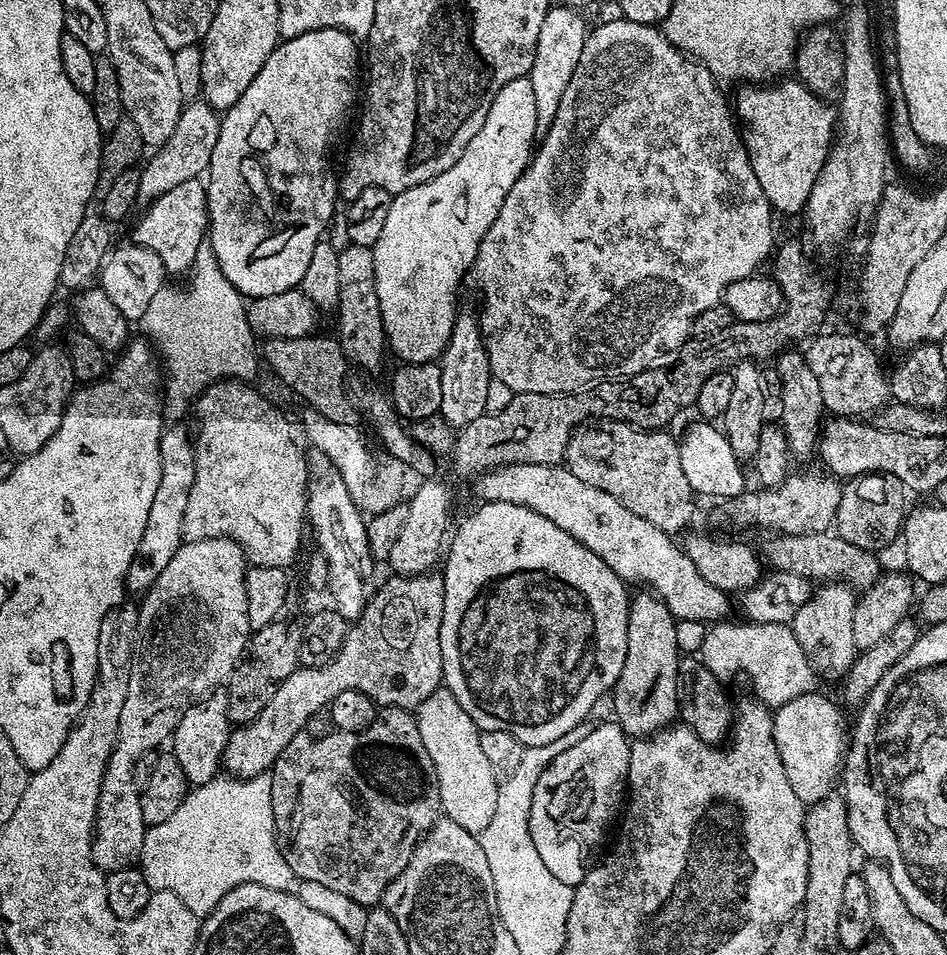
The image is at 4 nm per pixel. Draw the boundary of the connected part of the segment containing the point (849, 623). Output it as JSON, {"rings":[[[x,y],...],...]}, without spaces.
{"rings":[[[824,582],[811,593],[809,599],[794,614],[790,627],[798,638],[798,646],[812,663],[812,669],[821,677],[847,676],[856,660],[858,649],[854,642],[854,606],[858,596],[843,582]]]}

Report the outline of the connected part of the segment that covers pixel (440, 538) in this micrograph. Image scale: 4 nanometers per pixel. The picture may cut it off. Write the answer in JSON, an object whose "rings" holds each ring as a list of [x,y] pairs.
{"rings":[[[428,478],[416,488],[416,493],[407,501],[406,522],[402,526],[401,532],[398,534],[398,542],[394,542],[394,547],[390,549],[390,558],[387,560],[387,567],[398,576],[416,576],[419,572],[431,572],[437,567],[438,561],[441,559],[442,553],[446,548],[446,541],[450,536],[450,524],[448,528],[448,511],[452,508],[452,496],[448,493],[448,488],[442,481],[437,478]]]}

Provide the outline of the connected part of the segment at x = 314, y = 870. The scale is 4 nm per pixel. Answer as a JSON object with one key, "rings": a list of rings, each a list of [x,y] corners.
{"rings":[[[381,707],[376,713],[374,722],[366,726],[361,732],[342,732],[332,730],[329,736],[320,736],[317,740],[311,740],[307,731],[302,731],[292,739],[290,746],[272,763],[270,775],[270,802],[275,807],[274,826],[276,827],[276,842],[280,845],[280,852],[286,858],[290,870],[299,876],[301,880],[318,882],[322,888],[329,888],[346,898],[350,898],[355,904],[376,906],[383,901],[384,891],[406,870],[418,842],[441,819],[442,811],[439,800],[438,774],[435,772],[434,762],[426,752],[422,744],[422,737],[416,725],[416,717],[407,708]]]}

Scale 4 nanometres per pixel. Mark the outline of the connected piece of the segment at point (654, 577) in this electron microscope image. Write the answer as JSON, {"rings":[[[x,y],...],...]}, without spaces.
{"rings":[[[502,464],[479,473],[475,480],[481,501],[510,502],[514,506],[526,506],[534,514],[542,514],[542,518],[550,518],[554,526],[566,530],[566,534],[598,554],[621,580],[637,580],[640,586],[651,589],[677,621],[720,622],[727,617],[724,615],[728,612],[729,593],[712,586],[669,533],[658,530],[646,518],[638,518],[634,510],[626,510],[618,498],[600,488],[586,486],[586,482],[574,478],[567,466]]]}

